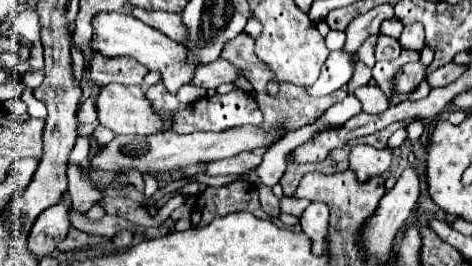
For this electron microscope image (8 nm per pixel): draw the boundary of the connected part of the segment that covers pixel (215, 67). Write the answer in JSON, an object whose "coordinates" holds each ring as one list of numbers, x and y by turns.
{"coordinates":[[219,58,219,60,211,62,211,64,197,66,197,70,193,72,191,84,201,86,205,90,211,90,211,88,217,88,219,84,235,82,237,76,239,76,239,70,233,64,229,64,223,58]]}

